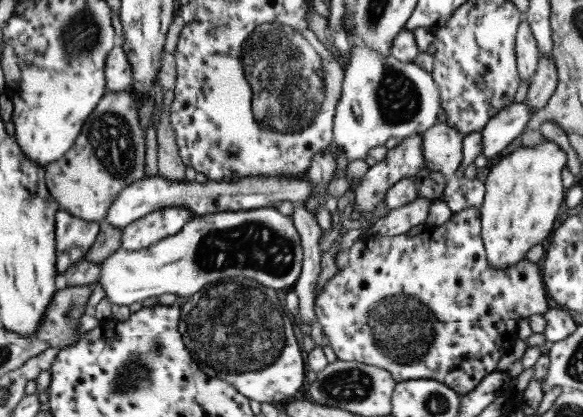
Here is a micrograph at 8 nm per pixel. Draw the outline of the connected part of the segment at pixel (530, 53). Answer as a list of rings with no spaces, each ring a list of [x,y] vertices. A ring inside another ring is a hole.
[[[523,20],[516,34],[516,64],[523,82],[530,82],[537,70],[540,53],[531,27]]]

